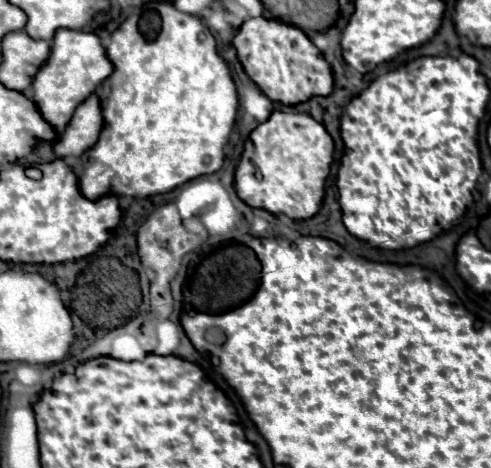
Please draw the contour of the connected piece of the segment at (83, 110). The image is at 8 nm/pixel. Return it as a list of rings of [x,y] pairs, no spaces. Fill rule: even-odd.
[[[92,94],[88,100],[84,100],[76,108],[66,130],[52,144],[54,154],[58,158],[84,154],[86,150],[90,150],[96,144],[102,124],[104,124],[104,120],[102,120],[102,112],[100,112],[100,100],[96,94]]]

